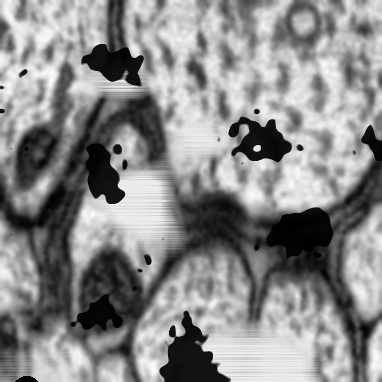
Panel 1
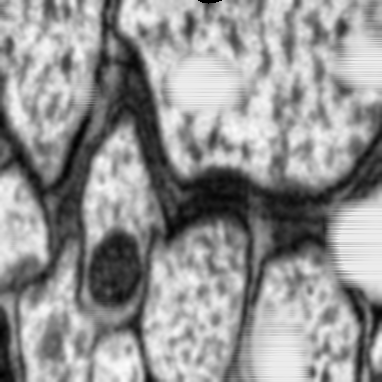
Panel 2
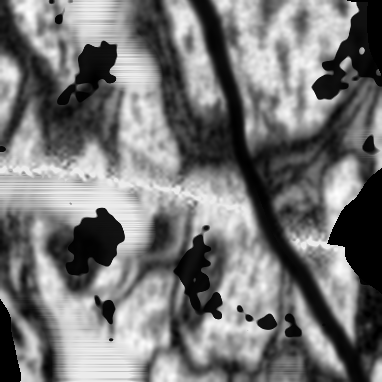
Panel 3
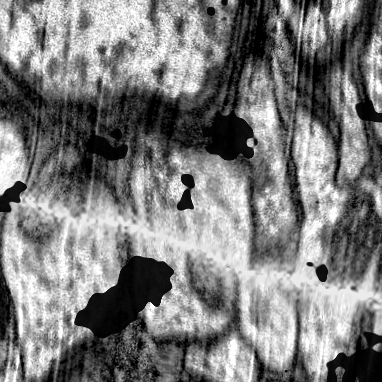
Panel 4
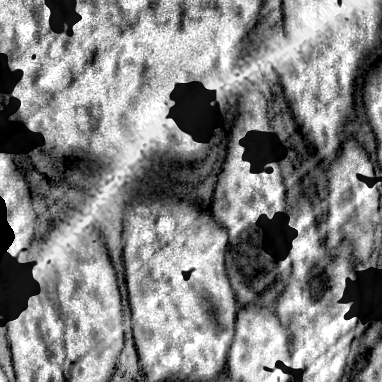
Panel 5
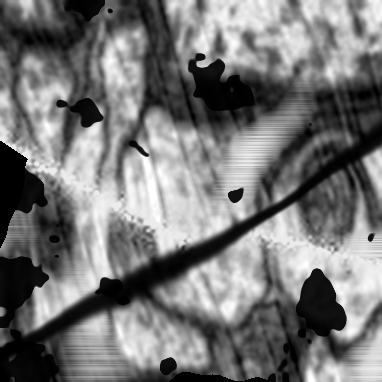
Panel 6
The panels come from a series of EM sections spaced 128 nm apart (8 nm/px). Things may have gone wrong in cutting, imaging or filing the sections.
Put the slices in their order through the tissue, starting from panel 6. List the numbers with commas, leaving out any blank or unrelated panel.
6, 4, 3, 5, 2, 1

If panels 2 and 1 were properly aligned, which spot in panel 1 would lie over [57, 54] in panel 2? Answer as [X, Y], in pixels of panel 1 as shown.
[62, 57]

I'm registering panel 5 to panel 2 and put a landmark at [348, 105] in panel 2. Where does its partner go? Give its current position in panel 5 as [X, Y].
[39, 100]

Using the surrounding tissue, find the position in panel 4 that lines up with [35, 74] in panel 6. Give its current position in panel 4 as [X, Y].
[335, 49]

